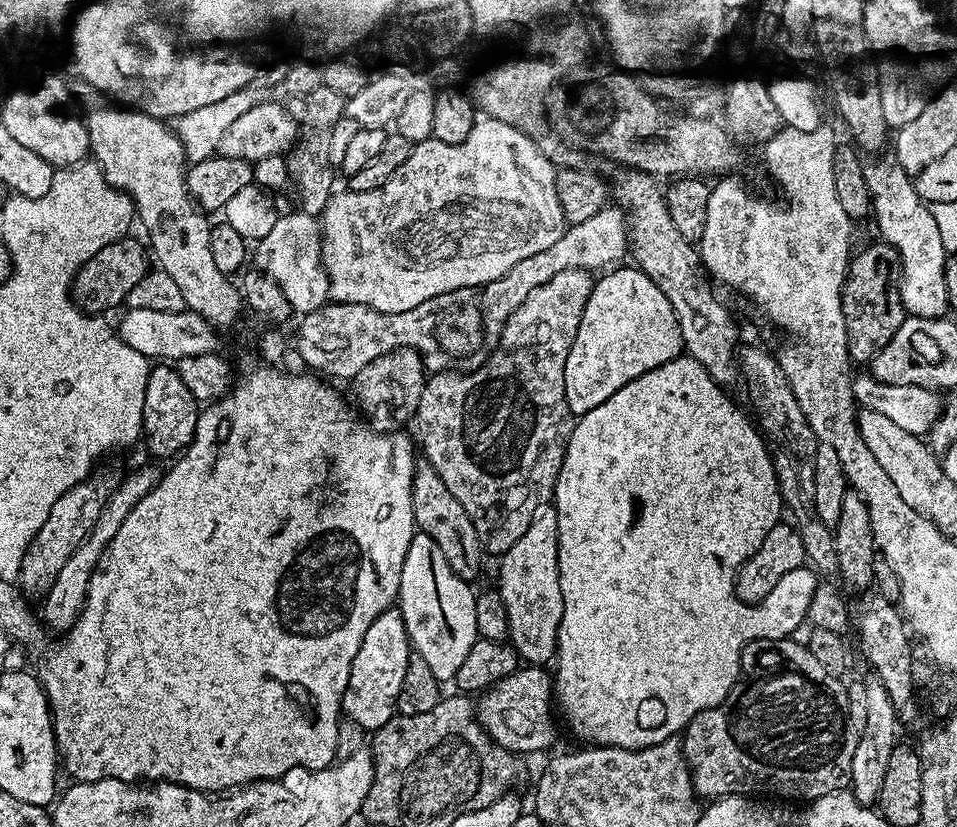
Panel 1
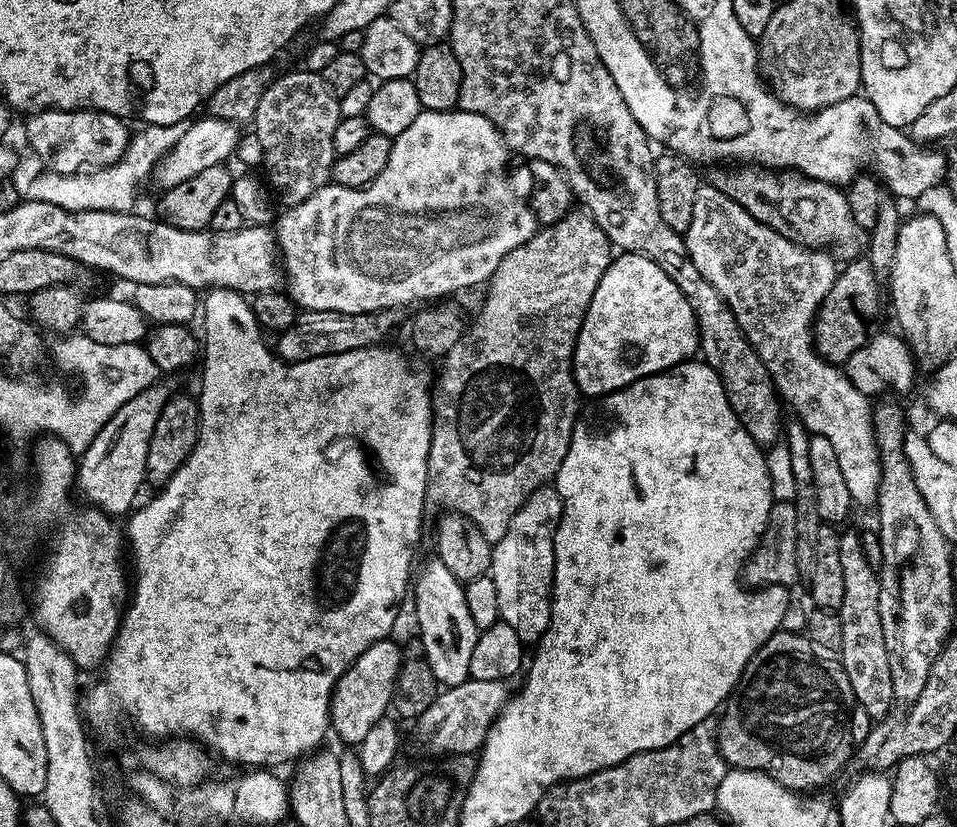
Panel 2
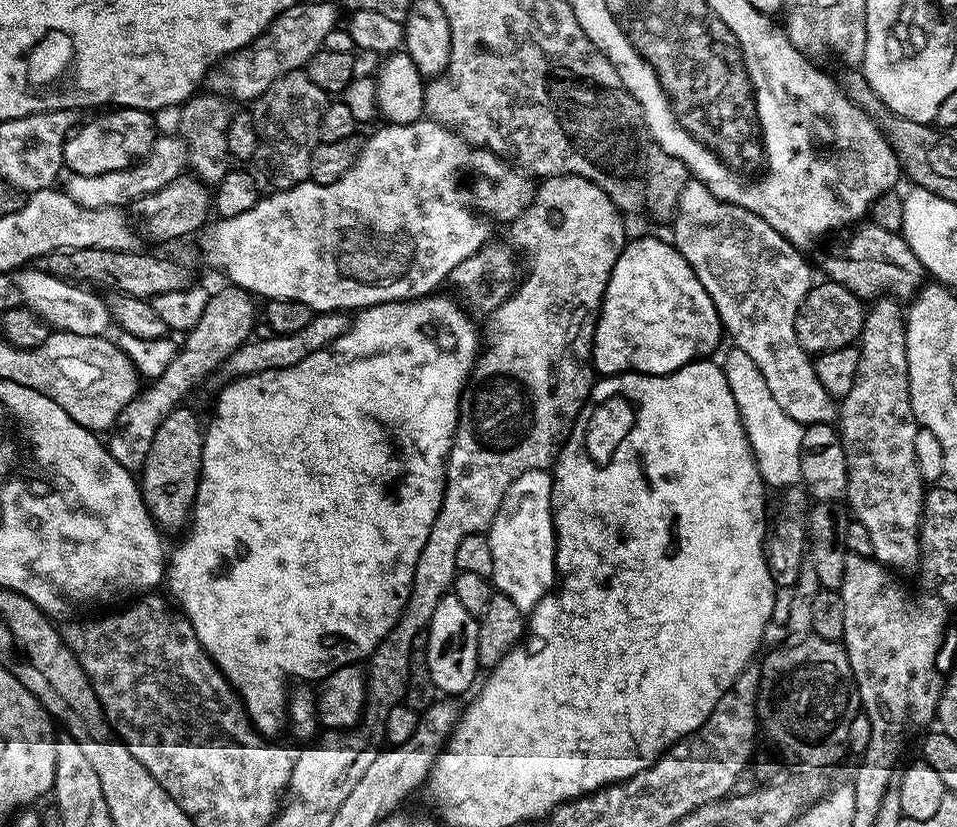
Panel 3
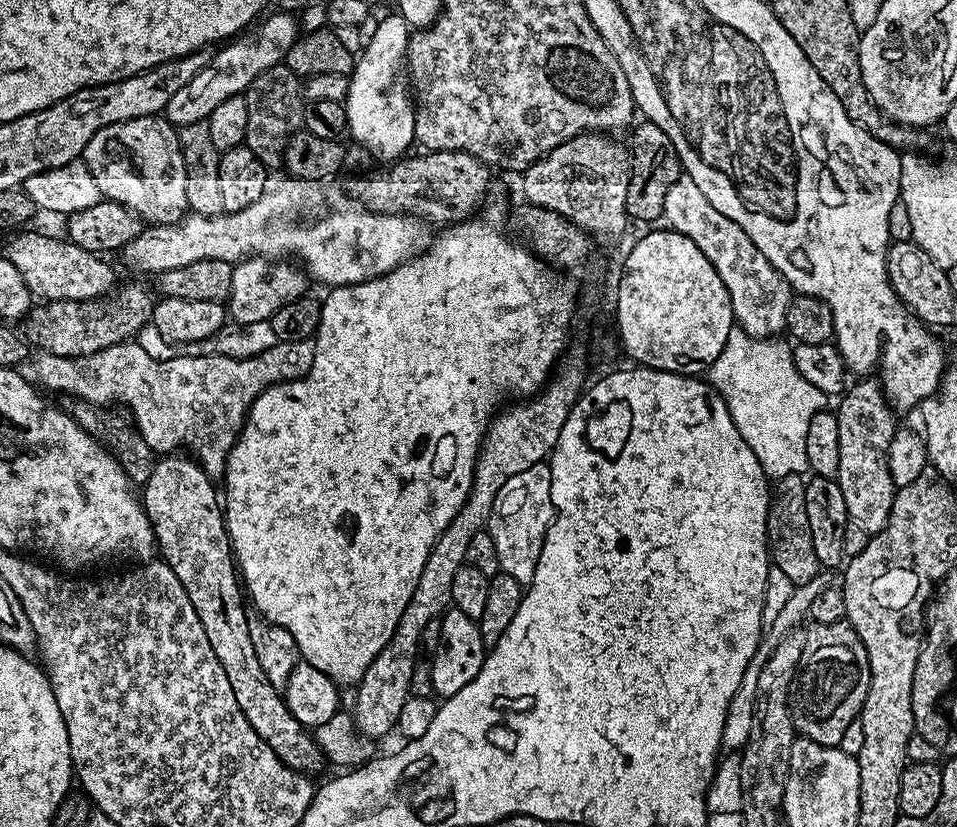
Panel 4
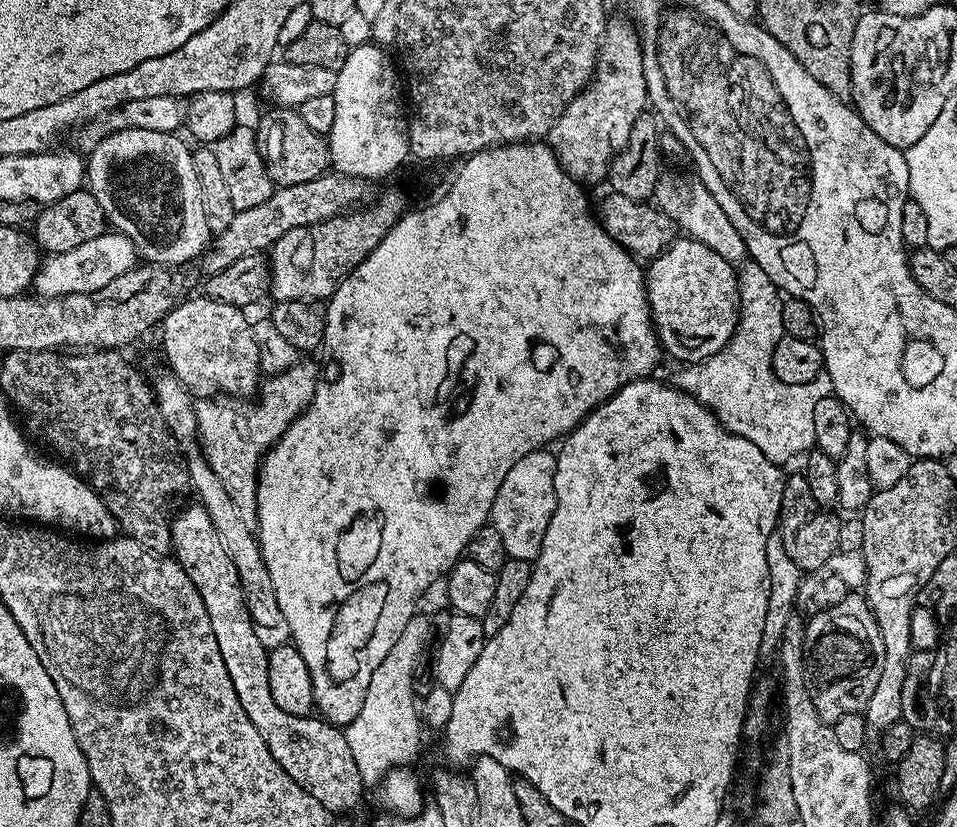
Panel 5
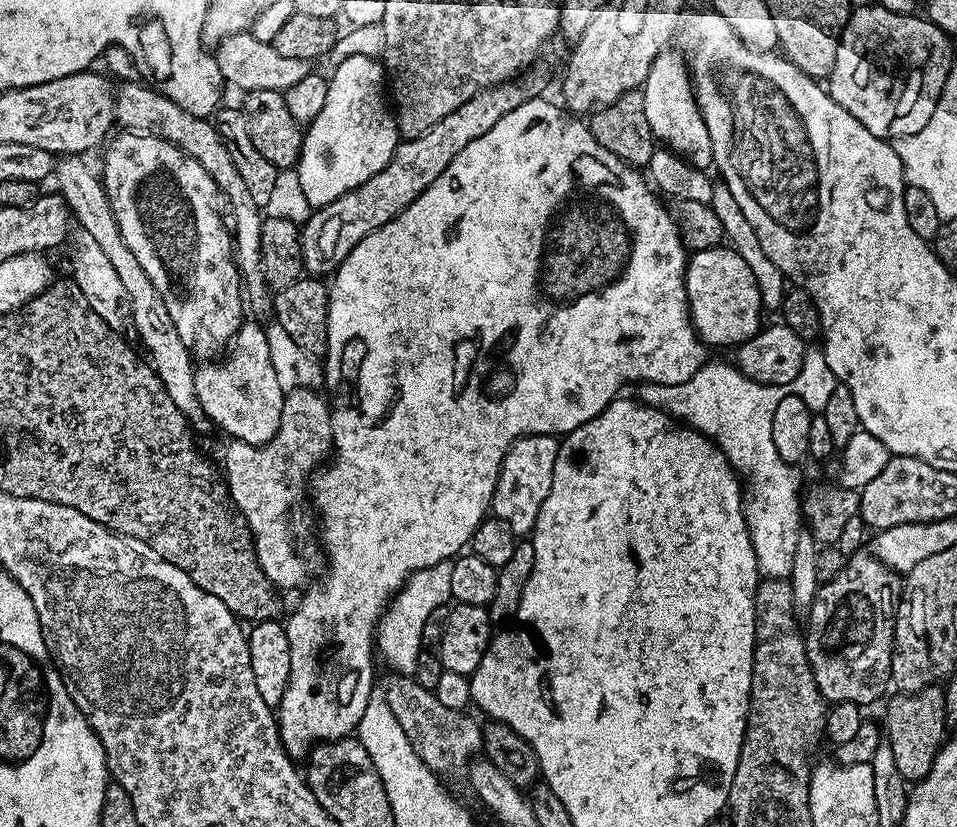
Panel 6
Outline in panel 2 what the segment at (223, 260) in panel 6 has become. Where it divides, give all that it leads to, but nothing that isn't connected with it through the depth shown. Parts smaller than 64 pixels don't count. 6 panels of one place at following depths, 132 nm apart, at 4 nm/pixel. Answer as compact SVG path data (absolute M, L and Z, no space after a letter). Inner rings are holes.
M50 108L47 112L34 112L27 117L28 120L28 144L36 151L36 156L41 160L41 165L47 166L58 174L74 174L85 169L105 168L107 164L116 164L124 157L124 151L128 149L130 131L123 119L109 112L97 112L95 110L65 110L62 108Z

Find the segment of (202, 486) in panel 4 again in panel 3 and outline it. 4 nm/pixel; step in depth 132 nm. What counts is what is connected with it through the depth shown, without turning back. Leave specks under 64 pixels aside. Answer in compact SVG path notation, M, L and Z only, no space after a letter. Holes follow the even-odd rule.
M177 406L164 419L150 442L146 462L138 476L140 493L152 519L161 529L183 529L189 523L192 506L196 503L196 488L200 484L200 467L204 449L202 420L185 406Z

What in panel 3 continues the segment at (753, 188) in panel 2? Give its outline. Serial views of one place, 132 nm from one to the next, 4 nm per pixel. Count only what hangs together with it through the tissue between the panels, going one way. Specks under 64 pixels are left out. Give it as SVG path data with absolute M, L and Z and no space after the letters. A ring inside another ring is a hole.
M871 222L861 223L856 230L837 252L825 258L823 275L836 284L846 286L846 290L864 302L871 302L885 294L895 296L900 302L911 301L925 283L926 273L903 235L882 230L882 226Z

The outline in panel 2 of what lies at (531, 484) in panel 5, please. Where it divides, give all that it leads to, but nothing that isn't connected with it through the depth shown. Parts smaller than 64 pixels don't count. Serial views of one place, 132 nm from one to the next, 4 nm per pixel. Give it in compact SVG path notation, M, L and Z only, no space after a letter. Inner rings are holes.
M555 487L534 490L530 498L516 511L506 534L492 546L494 586L498 589L500 620L518 634L525 646L535 645L544 637L552 621L552 579L554 578L554 538L564 512L564 503Z

